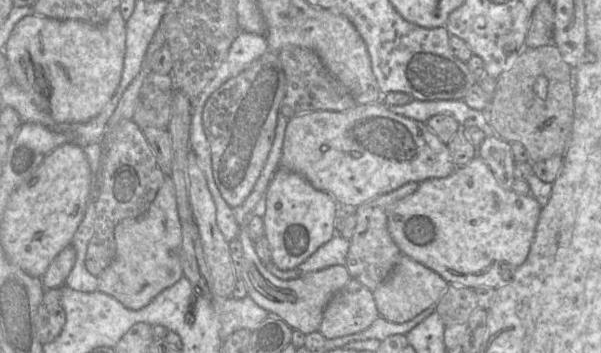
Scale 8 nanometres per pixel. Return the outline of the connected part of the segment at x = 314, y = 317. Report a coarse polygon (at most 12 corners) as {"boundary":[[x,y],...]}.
{"boundary":[[247,226],[241,278],[248,296],[305,335],[351,278],[332,265],[291,280],[260,261]]}

